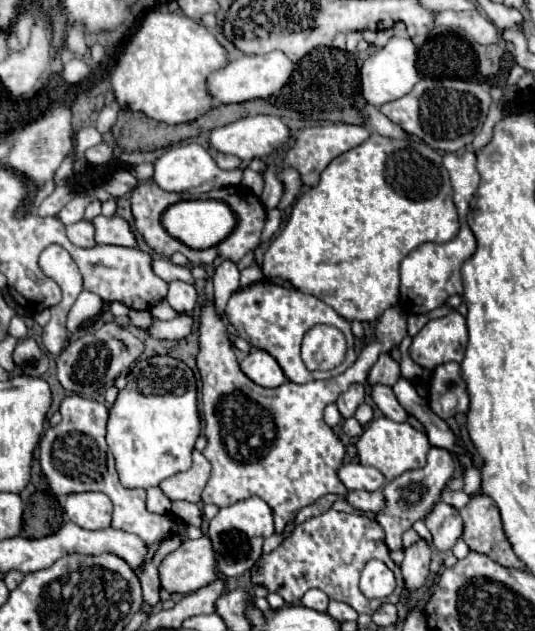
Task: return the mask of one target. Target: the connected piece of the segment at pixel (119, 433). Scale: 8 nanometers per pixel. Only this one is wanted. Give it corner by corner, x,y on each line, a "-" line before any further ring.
153,356
133,364
127,386
109,410
107,444
115,456
125,488
151,488
161,480
191,468
191,452
201,432
197,412
197,382
193,370
171,356

